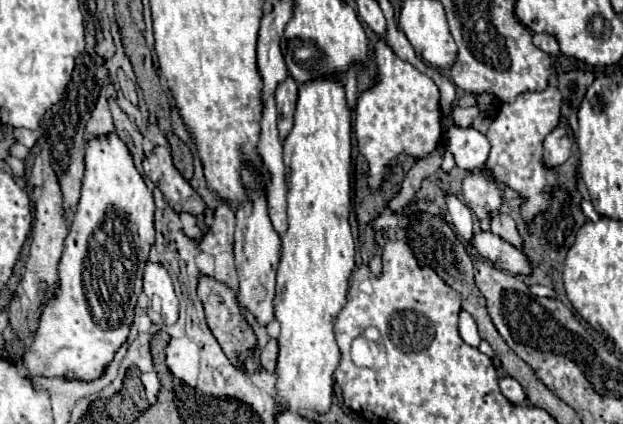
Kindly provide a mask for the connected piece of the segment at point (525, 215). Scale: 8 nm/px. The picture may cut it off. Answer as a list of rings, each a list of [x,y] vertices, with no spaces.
[[[548,86],[542,92],[522,92],[514,102],[500,106],[490,128],[486,130],[486,138],[492,148],[484,166],[496,182],[520,194],[520,216],[526,224],[530,224],[536,216],[540,216],[540,212],[544,212],[544,208],[548,208],[548,204],[552,204],[552,192],[556,192],[558,178],[550,178],[552,170],[542,162],[542,142],[560,120],[560,104],[562,94],[554,86]]]

